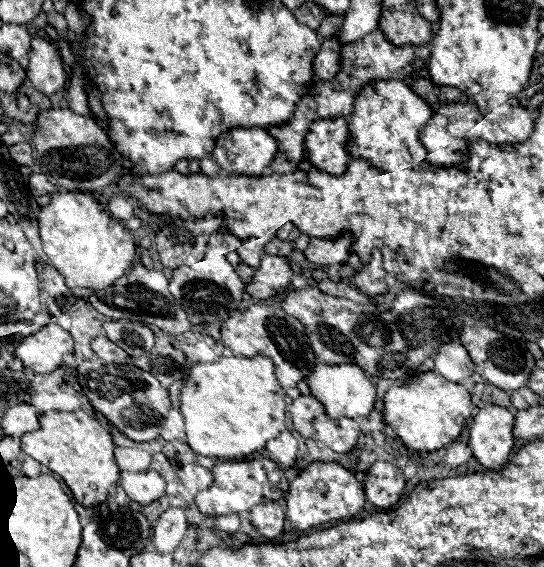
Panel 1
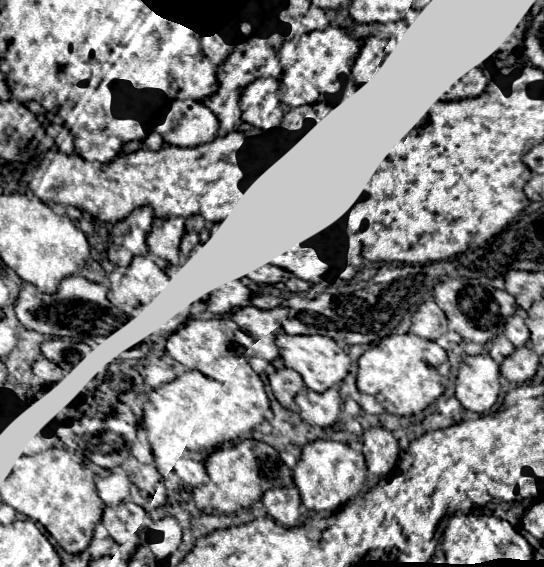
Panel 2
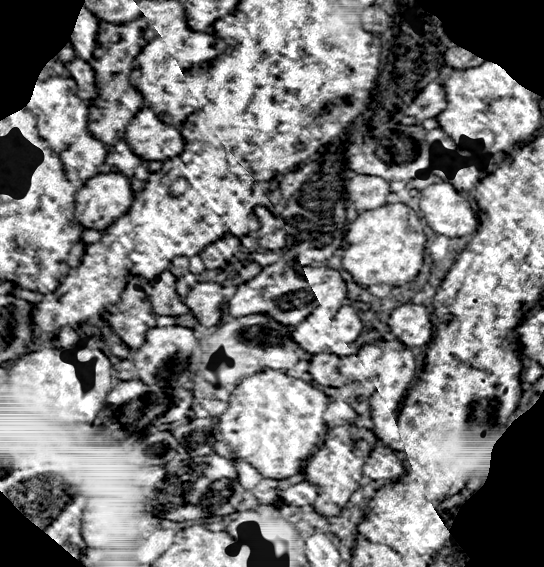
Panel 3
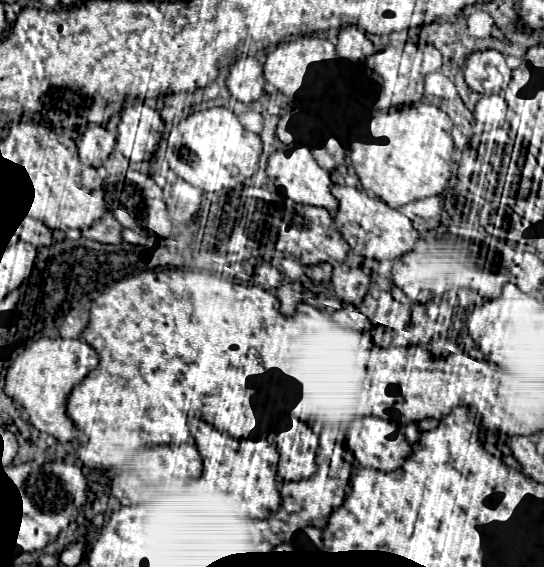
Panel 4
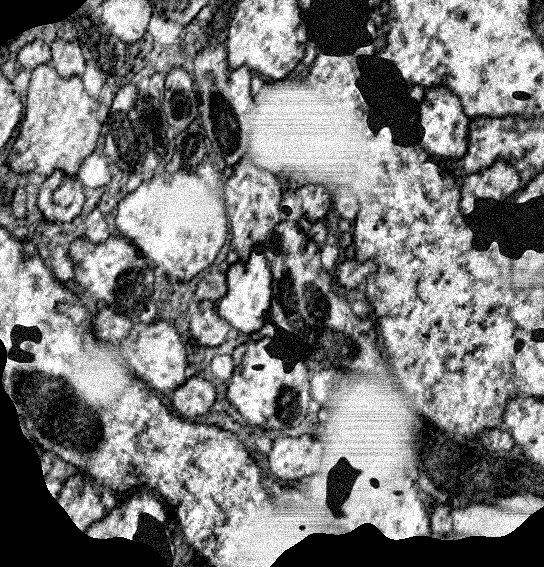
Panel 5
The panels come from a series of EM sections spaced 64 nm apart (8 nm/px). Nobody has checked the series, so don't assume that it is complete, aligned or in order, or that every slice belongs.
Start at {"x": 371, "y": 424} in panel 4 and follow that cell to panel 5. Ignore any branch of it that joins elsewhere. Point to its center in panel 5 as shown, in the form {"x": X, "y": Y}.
{"x": 443, "y": 126}

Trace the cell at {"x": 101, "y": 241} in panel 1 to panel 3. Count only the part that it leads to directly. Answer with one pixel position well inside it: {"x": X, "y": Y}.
{"x": 65, "y": 385}

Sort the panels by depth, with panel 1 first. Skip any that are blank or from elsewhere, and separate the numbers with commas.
1, 3, 2, 4, 5

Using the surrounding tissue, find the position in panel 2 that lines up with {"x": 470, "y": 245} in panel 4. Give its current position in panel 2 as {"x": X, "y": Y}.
{"x": 102, "y": 328}

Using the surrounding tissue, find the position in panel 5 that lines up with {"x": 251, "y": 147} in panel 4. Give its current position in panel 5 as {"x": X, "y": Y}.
{"x": 247, "y": 354}

